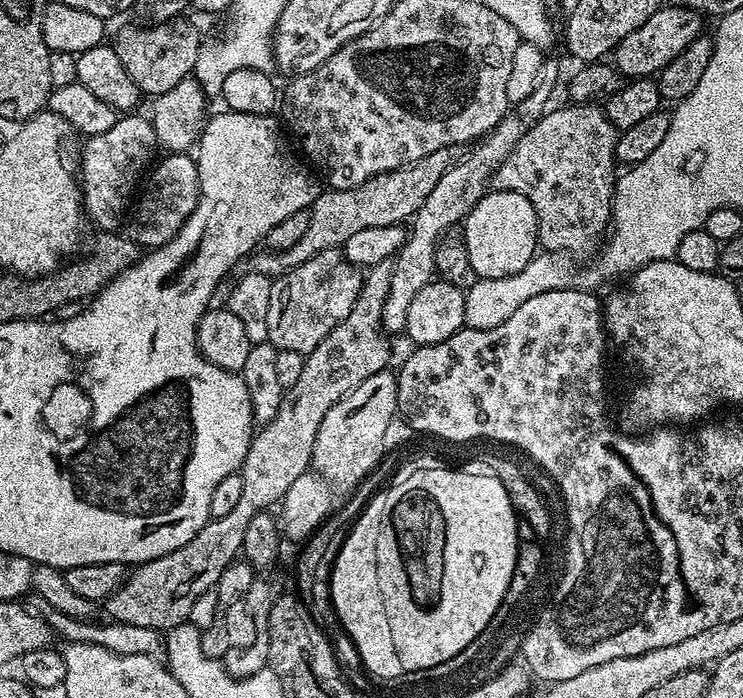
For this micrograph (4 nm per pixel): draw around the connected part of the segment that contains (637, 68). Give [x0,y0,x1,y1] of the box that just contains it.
[616,2,705,78]

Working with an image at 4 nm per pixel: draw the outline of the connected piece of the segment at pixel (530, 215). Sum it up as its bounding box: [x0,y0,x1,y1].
[462,190,538,278]

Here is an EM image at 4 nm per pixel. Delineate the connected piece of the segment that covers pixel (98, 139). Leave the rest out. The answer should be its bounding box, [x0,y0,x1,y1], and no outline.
[81,114,158,231]

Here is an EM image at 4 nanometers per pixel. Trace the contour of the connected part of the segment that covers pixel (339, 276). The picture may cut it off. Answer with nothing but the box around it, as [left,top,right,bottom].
[266,248,362,353]

